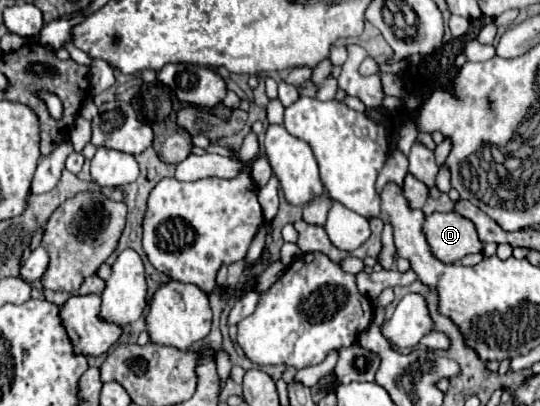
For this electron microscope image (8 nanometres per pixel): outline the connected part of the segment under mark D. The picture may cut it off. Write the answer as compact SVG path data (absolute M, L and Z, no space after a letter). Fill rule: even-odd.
M455 211L431 213L425 217L423 229L433 255L443 263L455 263L483 249L475 223Z

